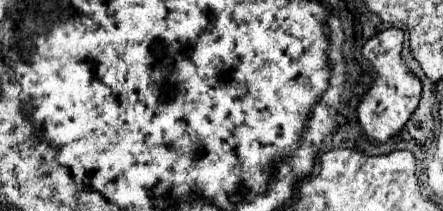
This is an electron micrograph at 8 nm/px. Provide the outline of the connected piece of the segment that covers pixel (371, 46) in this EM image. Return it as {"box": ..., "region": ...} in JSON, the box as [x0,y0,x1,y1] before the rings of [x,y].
{"box":[358,28,422,144],"region":[[[388,28],[388,30],[374,34],[362,46],[362,56],[374,64],[378,78],[372,84],[372,88],[366,92],[362,102],[358,104],[358,122],[366,138],[376,144],[386,142],[390,136],[398,134],[420,102],[422,84],[402,62],[402,56],[400,56],[402,40],[404,40],[404,32],[400,28]]]}

